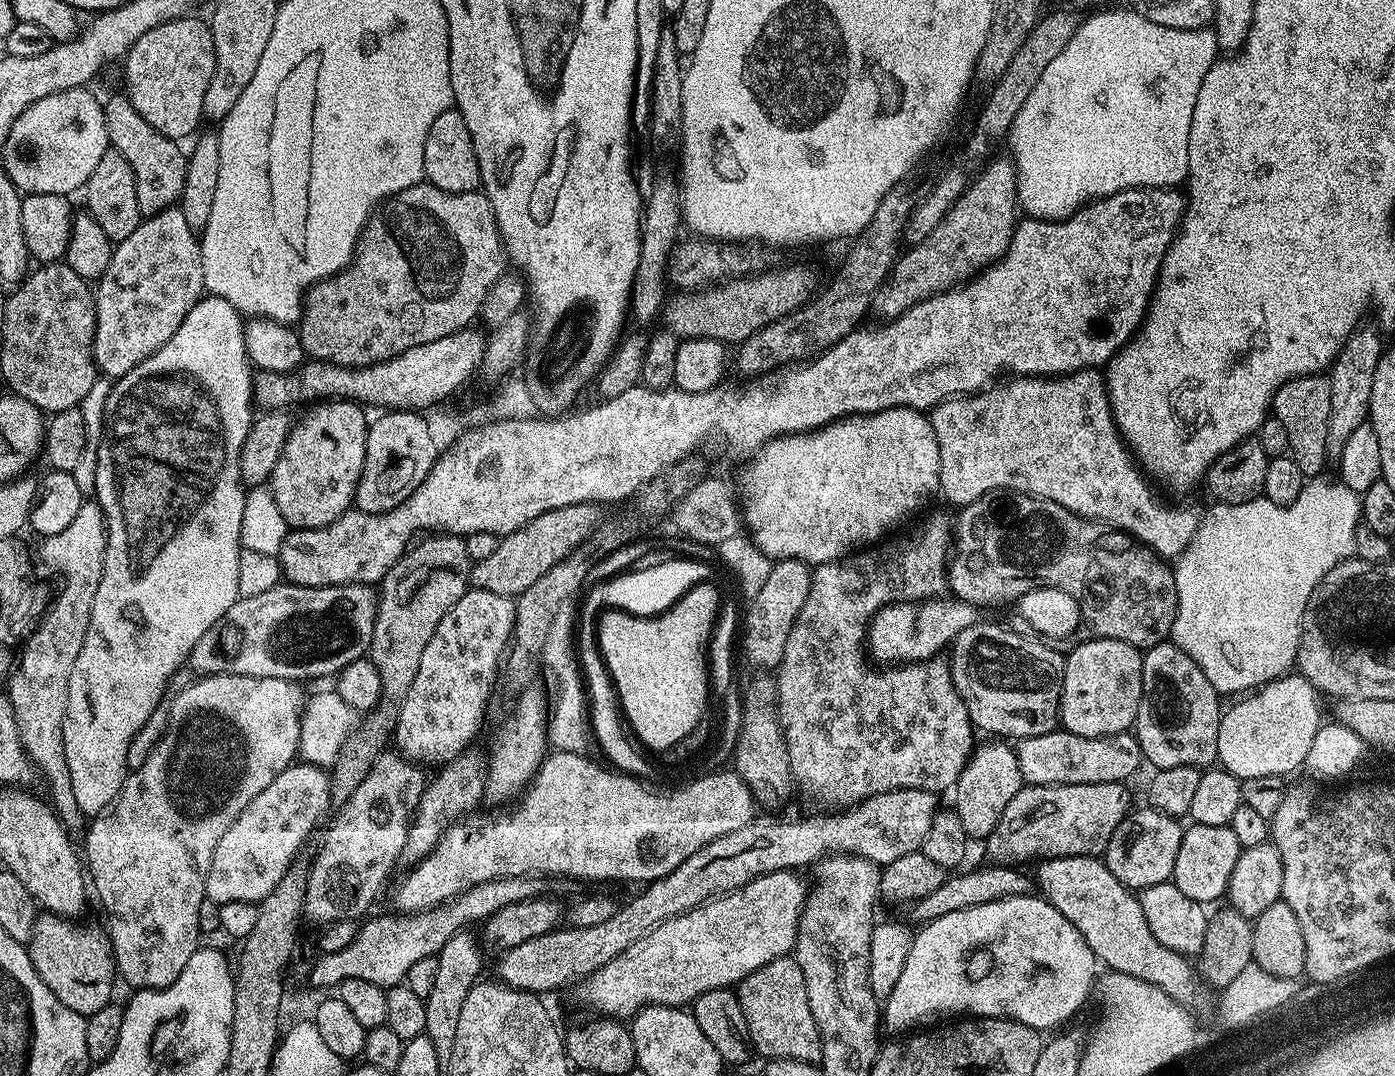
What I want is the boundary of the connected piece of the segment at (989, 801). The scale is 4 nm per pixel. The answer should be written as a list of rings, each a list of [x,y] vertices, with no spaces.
[[[988,738],[985,741],[985,744],[977,743],[973,747],[972,756],[966,762],[954,789],[954,811],[962,822],[962,830],[966,830],[973,841],[980,842],[987,841],[988,835],[996,829],[1002,818],[1002,810],[1010,806],[1010,798],[1014,798],[1014,794],[1025,787],[1022,770],[1018,770],[1015,747],[1000,738]]]

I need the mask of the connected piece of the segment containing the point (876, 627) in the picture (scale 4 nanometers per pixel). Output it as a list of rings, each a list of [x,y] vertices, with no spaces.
[[[955,598],[891,604],[878,610],[868,625],[867,655],[880,666],[915,664],[918,660],[939,657],[943,653],[940,651],[943,648],[945,651],[959,632],[981,623],[980,612],[977,605]]]

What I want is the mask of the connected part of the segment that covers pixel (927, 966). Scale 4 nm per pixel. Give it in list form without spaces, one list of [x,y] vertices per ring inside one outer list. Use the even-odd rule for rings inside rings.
[[[1039,894],[1011,896],[1010,898],[1002,898],[998,902],[986,902],[982,906],[970,906],[966,910],[954,910],[950,914],[942,914],[942,918],[927,921],[921,928],[924,929],[921,932],[917,931],[912,937],[910,954],[906,954],[906,966],[902,966],[902,974],[899,975],[898,982],[894,982],[894,990],[890,990],[888,997],[882,1001],[882,1028],[885,1033],[888,1031],[896,1032],[892,1034],[908,1034],[913,1030],[920,1030],[925,1026],[932,1026],[943,1021],[940,1020],[943,1016],[1013,1020],[1022,1026],[1030,1026],[1037,1030],[1056,1027],[1059,1029],[1064,1026],[1059,1026],[1059,1024],[1066,1023],[1087,1002],[1091,992],[1093,995],[1094,981],[1098,976],[1098,971],[1096,972],[1098,961],[1095,954],[1090,950],[1090,946],[1086,946],[1082,934],[1078,934],[1078,930],[1074,930],[1074,926],[1070,922],[1066,922],[1066,918],[1062,918],[1062,914],[1058,914],[1056,907],[1049,904]]]

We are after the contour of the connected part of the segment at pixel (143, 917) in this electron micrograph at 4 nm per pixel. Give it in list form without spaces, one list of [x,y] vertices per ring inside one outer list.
[[[201,675],[196,678],[193,684],[188,684],[176,697],[173,698],[172,704],[167,705],[168,724],[164,728],[164,733],[160,736],[160,741],[150,750],[150,754],[146,758],[146,762],[142,762],[142,766],[131,769],[128,775],[124,777],[124,784],[120,787],[120,795],[116,797],[114,803],[103,814],[97,815],[95,819],[87,825],[86,833],[88,837],[84,840],[84,852],[86,857],[86,872],[90,877],[90,884],[96,887],[96,892],[100,895],[100,904],[104,907],[104,912],[108,915],[108,928],[106,927],[106,935],[112,942],[112,954],[116,961],[116,970],[121,981],[125,980],[129,984],[129,989],[139,990],[142,988],[165,988],[170,986],[170,982],[174,982],[178,978],[178,974],[182,974],[182,966],[186,966],[186,962],[190,962],[190,954],[194,954],[196,948],[201,947],[202,933],[198,926],[198,906],[202,906],[202,902],[206,899],[204,887],[206,886],[206,874],[210,870],[210,862],[214,858],[214,850],[218,846],[218,842],[222,838],[222,834],[226,834],[226,830],[230,830],[230,826],[234,826],[234,818],[238,818],[238,814],[242,814],[242,810],[246,810],[246,806],[250,806],[250,802],[254,802],[254,798],[258,798],[258,794],[262,794],[262,790],[266,790],[266,786],[270,786],[270,782],[274,782],[274,778],[278,778],[278,774],[282,774],[282,770],[286,770],[297,759],[299,753],[301,716],[304,712],[306,703],[306,693],[299,683],[283,680],[282,678],[254,678],[253,676],[205,676]]]

